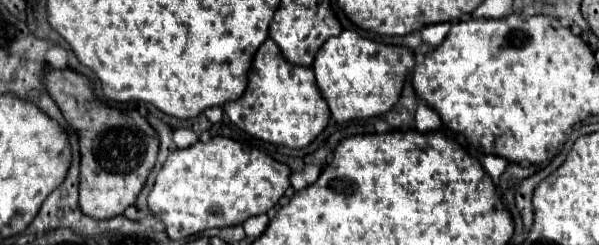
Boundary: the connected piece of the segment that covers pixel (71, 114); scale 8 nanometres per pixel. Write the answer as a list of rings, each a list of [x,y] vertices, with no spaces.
[[[50,69],[42,77],[42,85],[52,101],[60,107],[68,127],[78,133],[80,143],[80,211],[94,219],[110,219],[122,215],[136,201],[158,155],[158,137],[150,123],[136,115],[136,109],[120,111],[104,105],[94,97],[86,77],[70,69]]]

